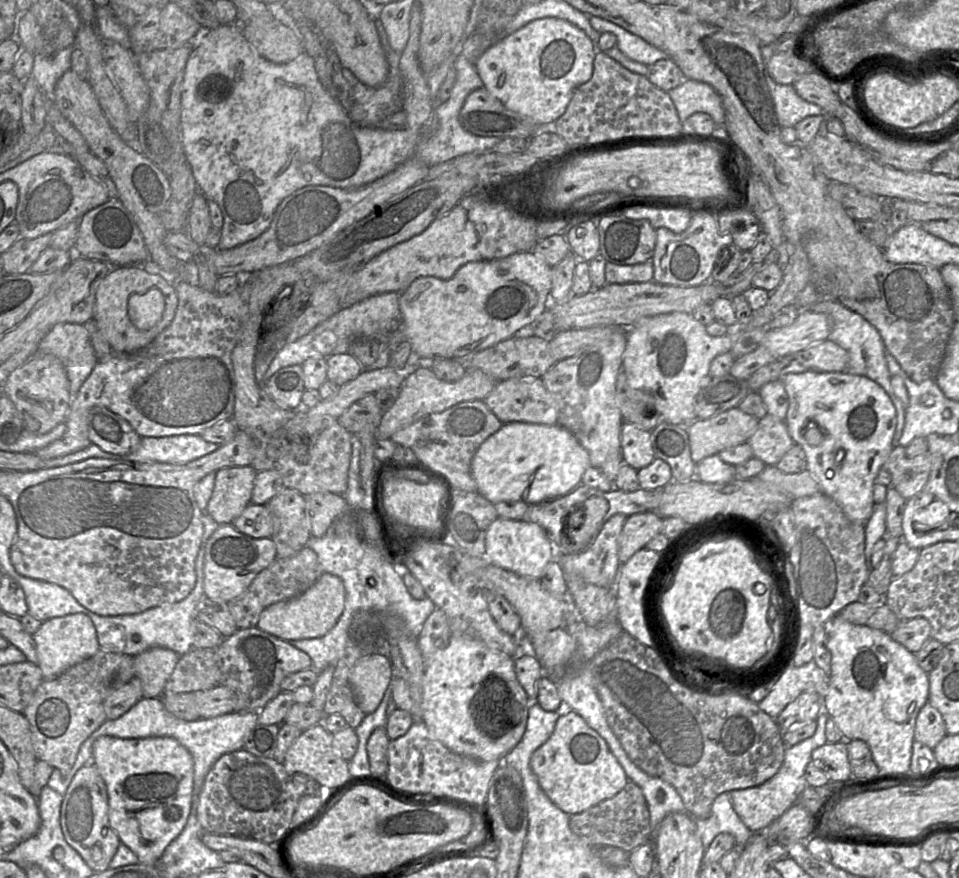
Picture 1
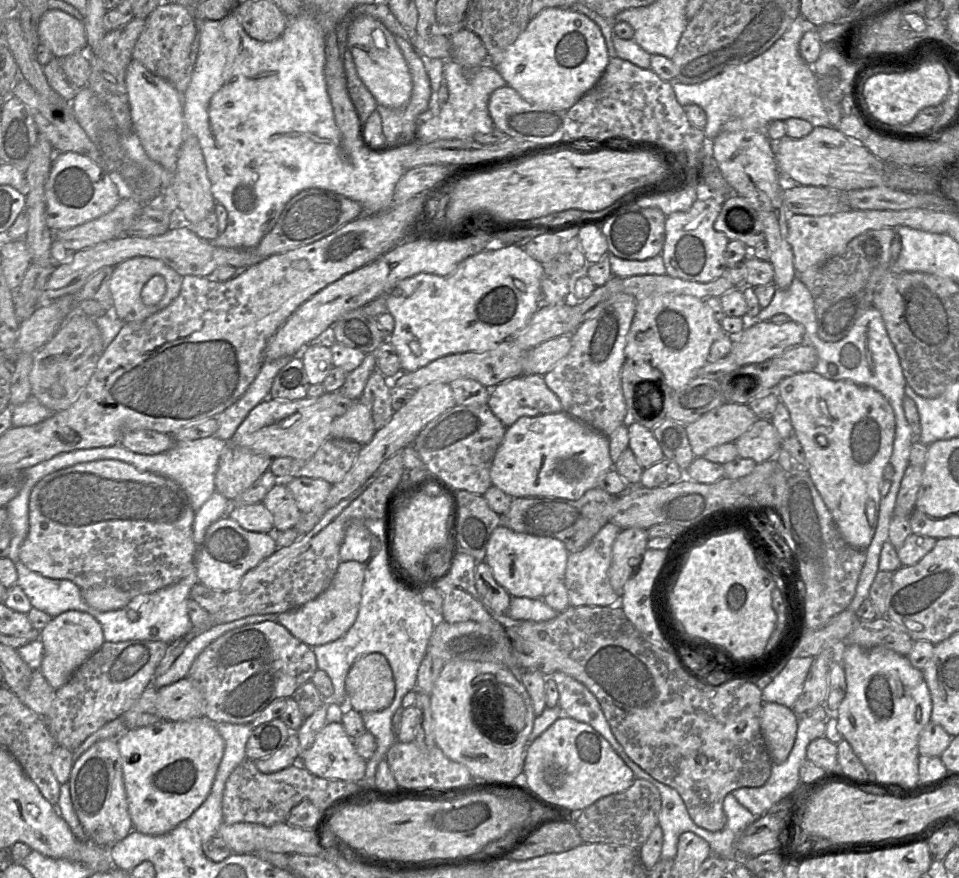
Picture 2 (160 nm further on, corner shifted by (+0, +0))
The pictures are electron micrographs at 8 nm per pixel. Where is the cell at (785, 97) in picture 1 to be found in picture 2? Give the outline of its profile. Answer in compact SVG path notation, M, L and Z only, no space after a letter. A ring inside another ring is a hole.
M800 13L767 51L752 60L728 67L720 74L698 84L671 82L681 106L696 104L706 113L707 123L703 129L708 140L713 140L721 131L765 131L771 121L786 121L789 118L804 119L814 127L831 127L820 97L819 77L814 72L813 65L809 65L799 51L800 40L807 28L805 18Z

